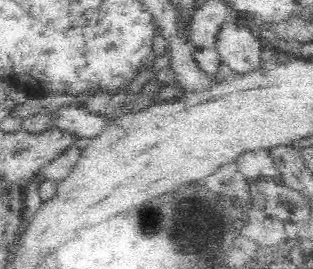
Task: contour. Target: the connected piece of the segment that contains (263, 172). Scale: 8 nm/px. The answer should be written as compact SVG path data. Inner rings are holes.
M268 150L244 152L234 163L251 184L262 179L271 179L277 184L283 184L282 173L274 165Z

